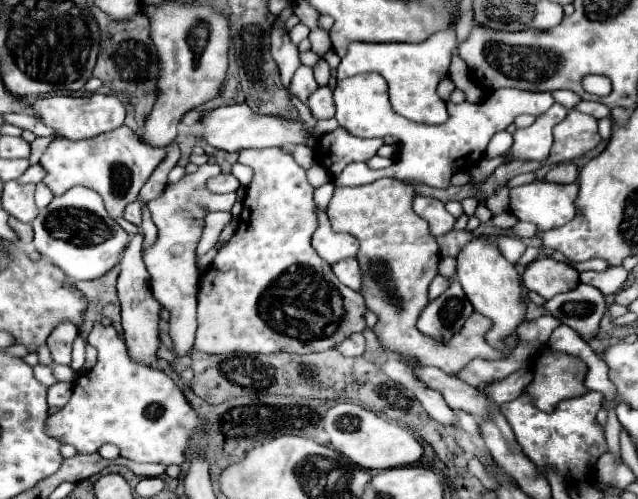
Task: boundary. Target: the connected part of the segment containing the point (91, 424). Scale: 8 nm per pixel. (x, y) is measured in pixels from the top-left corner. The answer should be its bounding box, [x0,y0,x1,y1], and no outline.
[47,323,203,465]

